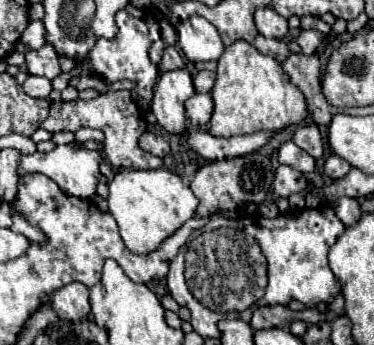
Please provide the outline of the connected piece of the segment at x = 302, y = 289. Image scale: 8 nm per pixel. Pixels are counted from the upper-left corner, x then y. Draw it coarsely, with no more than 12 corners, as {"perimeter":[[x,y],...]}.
{"perimeter":[[329,206],[237,220],[269,264],[257,306],[315,308],[339,294]]}

